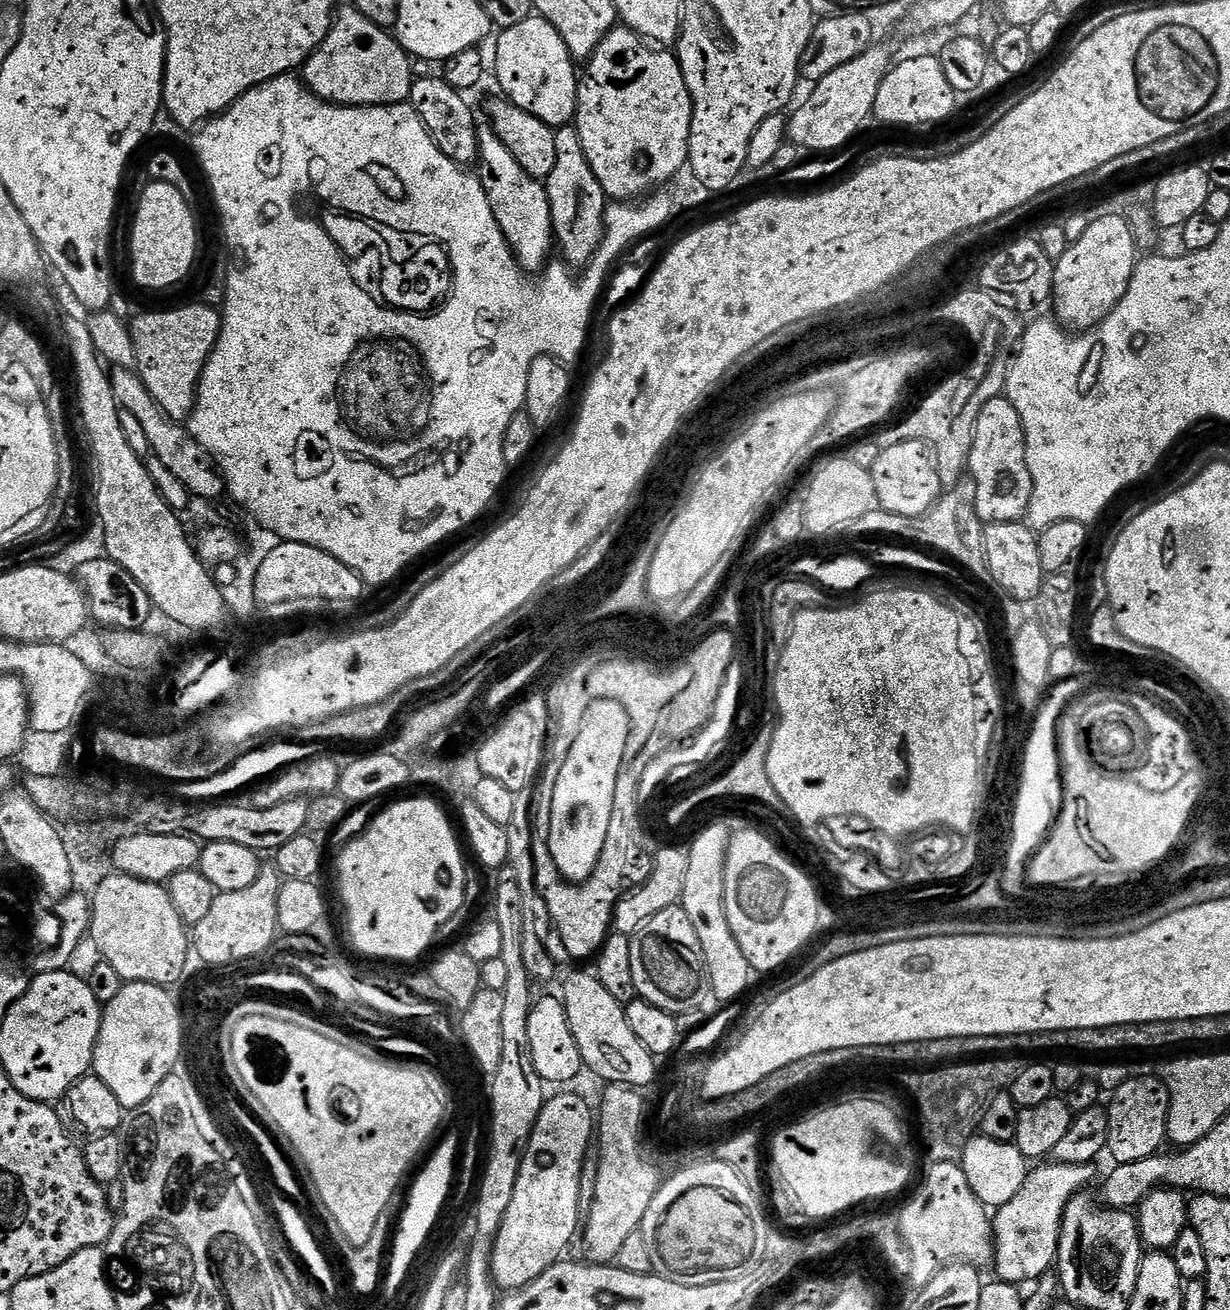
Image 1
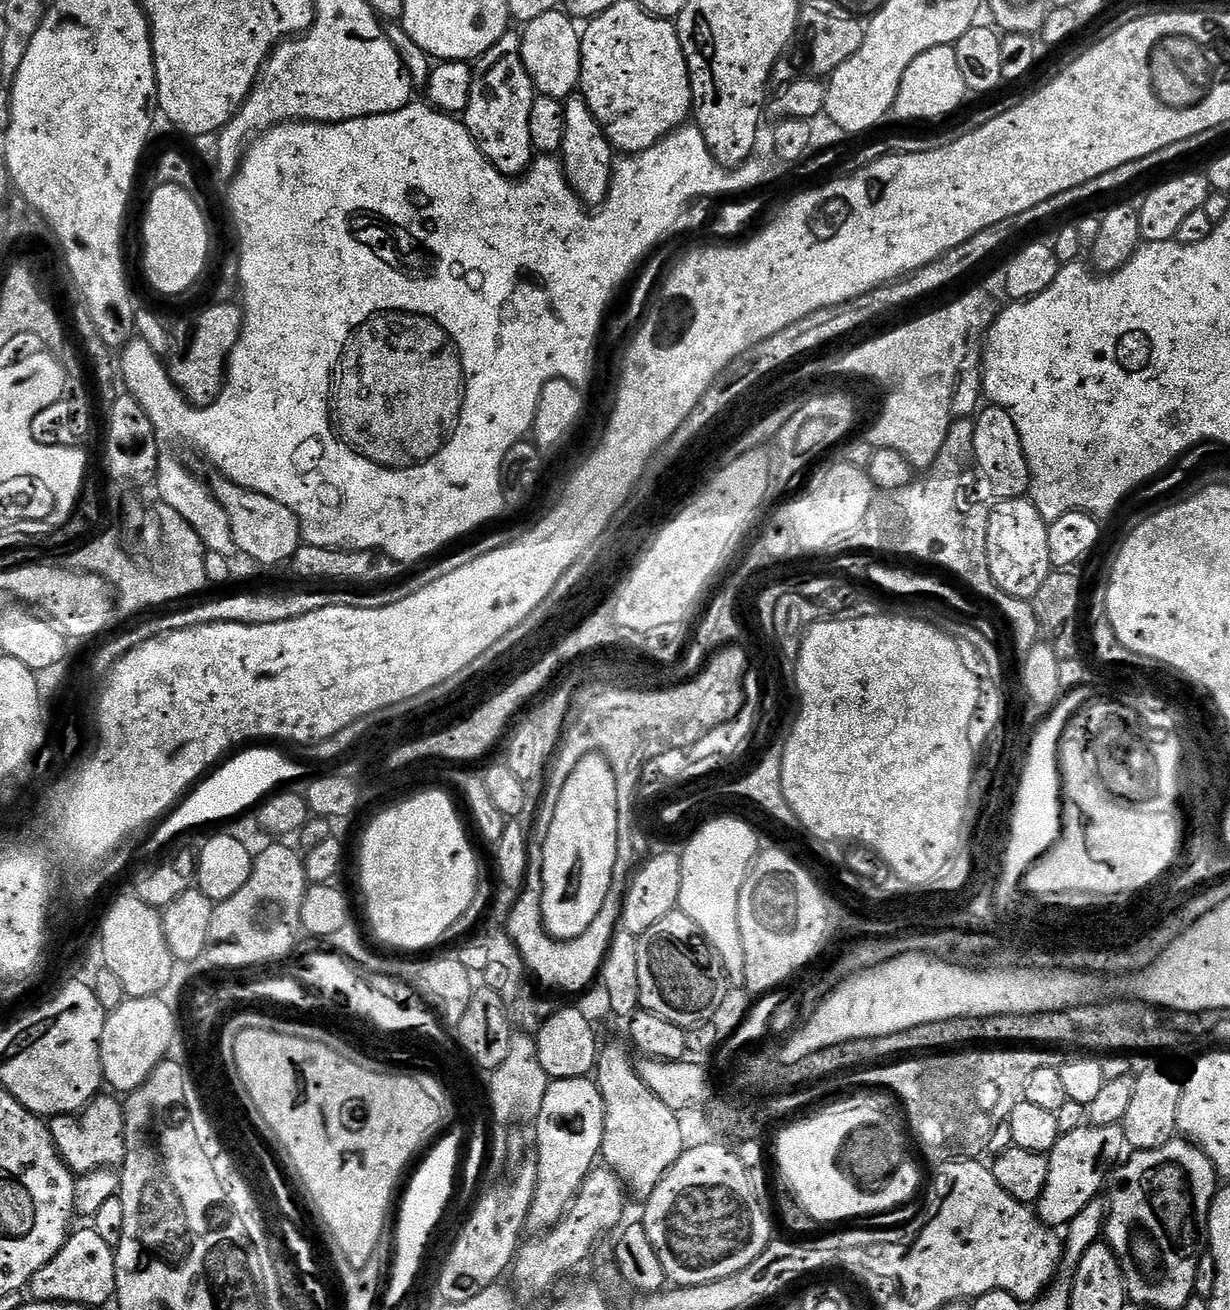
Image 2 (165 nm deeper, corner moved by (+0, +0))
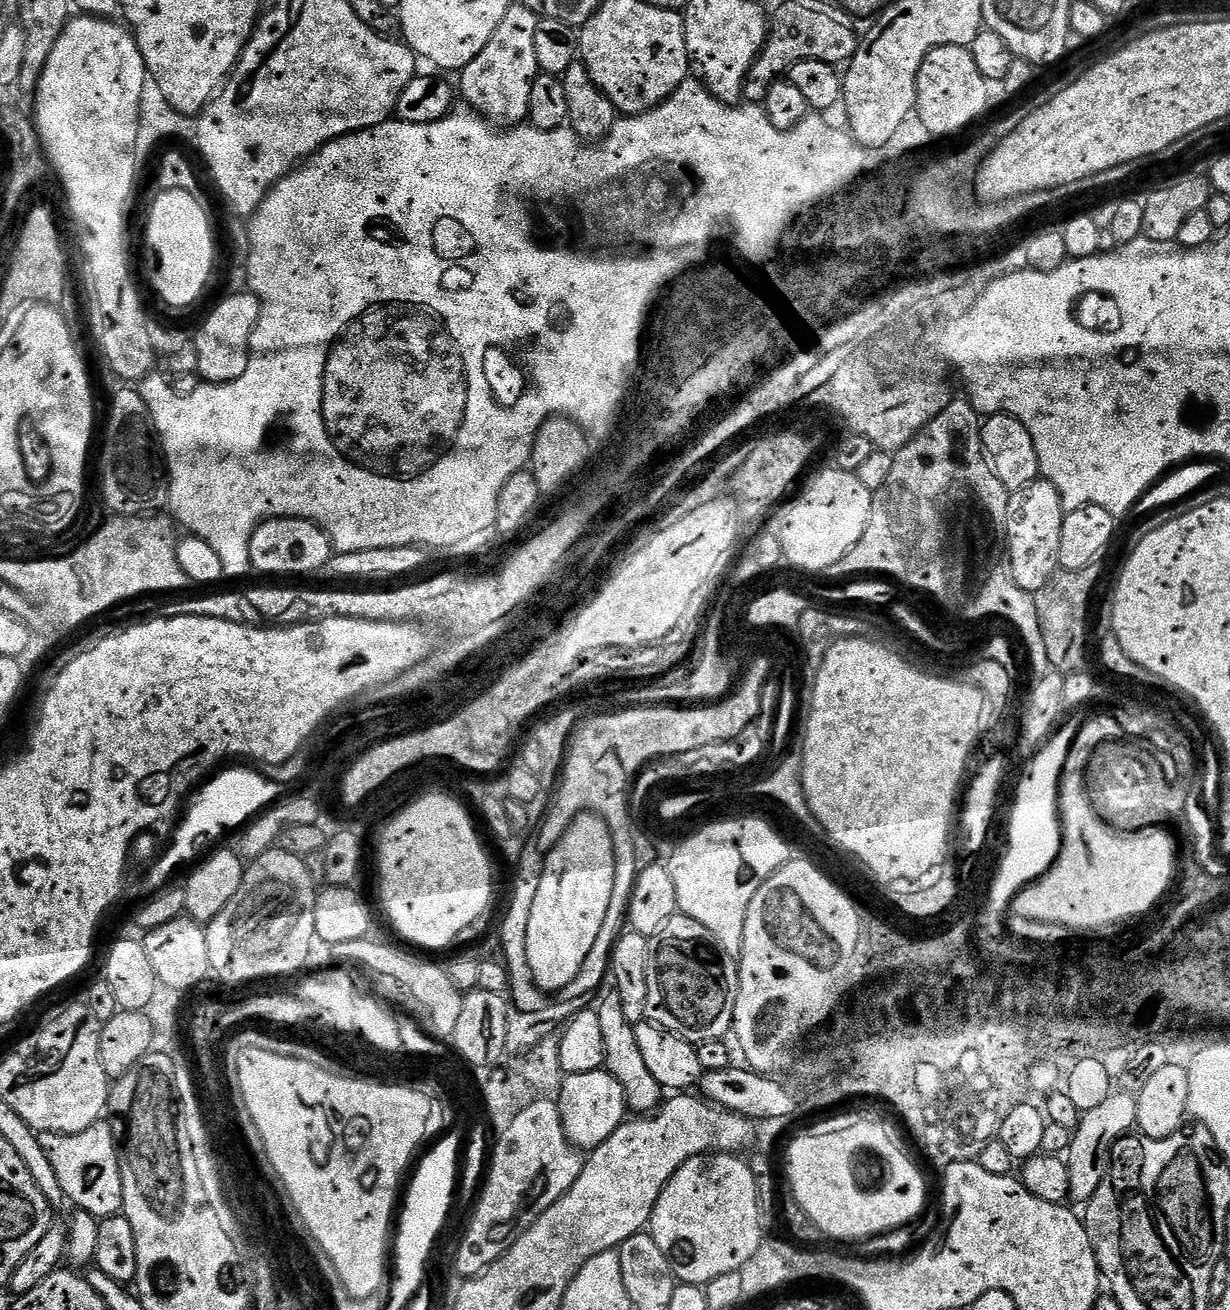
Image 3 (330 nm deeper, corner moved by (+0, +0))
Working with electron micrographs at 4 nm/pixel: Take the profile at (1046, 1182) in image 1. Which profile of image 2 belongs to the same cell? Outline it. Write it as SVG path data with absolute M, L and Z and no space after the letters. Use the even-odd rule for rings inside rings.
M1120 1124L1097 1128L1082 1126L1060 1135L1052 1151L1047 1153L1046 1186L1038 1201L1040 1223L1067 1226L1091 1200L1097 1199L1105 1191L1108 1164L1115 1165L1121 1159L1120 1151L1125 1151L1125 1148L1124 1129Z

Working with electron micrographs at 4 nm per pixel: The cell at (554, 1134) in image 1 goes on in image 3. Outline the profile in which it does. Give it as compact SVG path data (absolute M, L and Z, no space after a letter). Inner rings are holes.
M606 1070L565 1075L558 1093L558 1103L562 1126L566 1130L568 1140L581 1150L591 1150L606 1142L606 1138L610 1138L610 1134L614 1134L614 1130L618 1130L618 1126L624 1123L629 1111L623 1086L618 1082L618 1078L614 1078Z

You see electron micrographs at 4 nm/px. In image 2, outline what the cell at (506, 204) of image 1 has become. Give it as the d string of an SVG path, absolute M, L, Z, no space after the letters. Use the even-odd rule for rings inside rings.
M509 30L486 54L475 61L470 82L470 102L462 114L462 123L468 128L482 154L503 176L519 178L532 166L534 149L530 138L532 103L538 95L532 85L520 53L521 33Z

